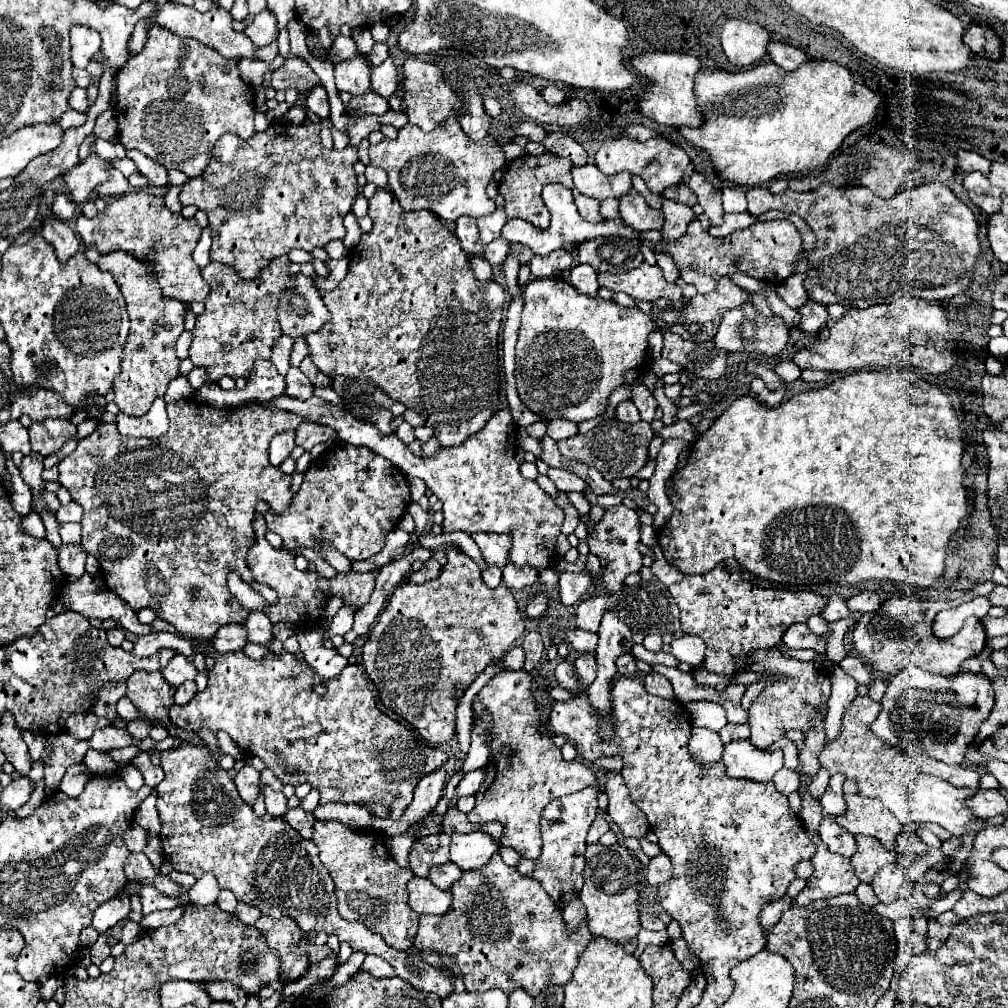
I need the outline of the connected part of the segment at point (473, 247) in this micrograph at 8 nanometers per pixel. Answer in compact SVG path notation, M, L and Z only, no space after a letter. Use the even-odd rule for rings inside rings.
M468 215L460 217L456 221L456 237L462 243L462 249L466 253L478 253L478 229L476 229L476 221Z

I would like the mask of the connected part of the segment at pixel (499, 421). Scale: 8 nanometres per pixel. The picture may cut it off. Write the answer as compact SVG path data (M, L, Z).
M280 395L270 403L272 407L302 415L306 421L328 425L338 431L342 441L356 447L368 447L392 461L406 475L422 479L426 487L444 503L442 533L506 533L512 537L510 563L514 567L534 567L536 571L542 571L552 565L564 513L554 505L552 497L536 485L536 481L528 481L520 475L520 463L516 461L516 427L506 407L498 409L484 429L468 437L462 445L442 447L432 457L416 457L396 435L384 437L384 433L380 433L380 429L376 429L370 421L354 419L348 411L324 399L312 397L308 401L300 401Z

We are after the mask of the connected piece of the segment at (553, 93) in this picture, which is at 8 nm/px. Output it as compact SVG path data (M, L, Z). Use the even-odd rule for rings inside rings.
M550 85L542 91L542 97L548 105L560 105L560 101L566 99L566 91L562 87L556 87L556 85Z

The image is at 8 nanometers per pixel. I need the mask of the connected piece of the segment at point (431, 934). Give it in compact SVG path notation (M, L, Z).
M500 855L492 857L492 861L480 869L464 871L460 881L452 885L452 897L454 901L444 915L420 915L414 945L418 949L454 955L464 975L466 991L488 991L498 987L504 993L510 993L512 989L524 987L532 997L536 997L550 983L566 985L572 979L582 949L592 939L588 921L582 921L576 931L568 931L562 911L556 909L556 903L548 897L542 885L532 877L520 875L516 867L508 867Z

